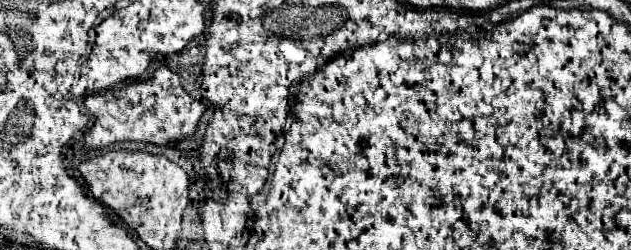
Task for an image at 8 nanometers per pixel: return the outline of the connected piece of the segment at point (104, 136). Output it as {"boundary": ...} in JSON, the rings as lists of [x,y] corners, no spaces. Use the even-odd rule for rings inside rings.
{"boundary":[[[160,65],[150,79],[134,79],[120,89],[108,89],[98,95],[90,95],[84,99],[88,113],[94,117],[92,129],[84,135],[86,149],[102,149],[106,145],[116,145],[124,141],[144,141],[152,145],[174,145],[182,141],[186,135],[196,133],[202,115],[206,113],[206,105],[194,97],[190,97],[174,71],[166,65]]]}

